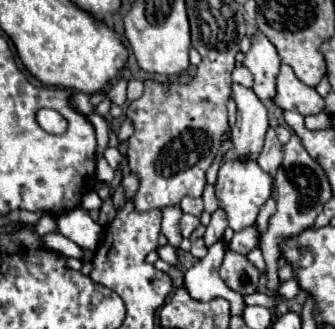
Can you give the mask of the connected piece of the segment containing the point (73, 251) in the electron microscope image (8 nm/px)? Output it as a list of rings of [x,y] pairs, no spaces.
[[[58,232],[44,234],[44,238],[40,238],[40,242],[42,242],[48,250],[60,252],[60,254],[70,256],[70,258],[80,258],[80,260],[86,260],[86,262],[90,262],[90,260],[94,258],[94,254],[92,254],[92,252],[78,248],[72,240],[64,238],[64,236],[62,236],[62,234],[58,234]]]

